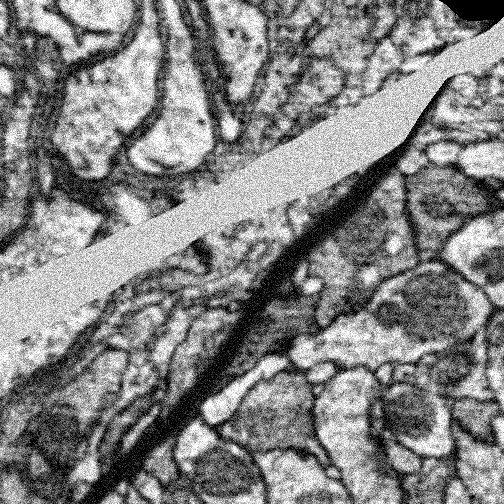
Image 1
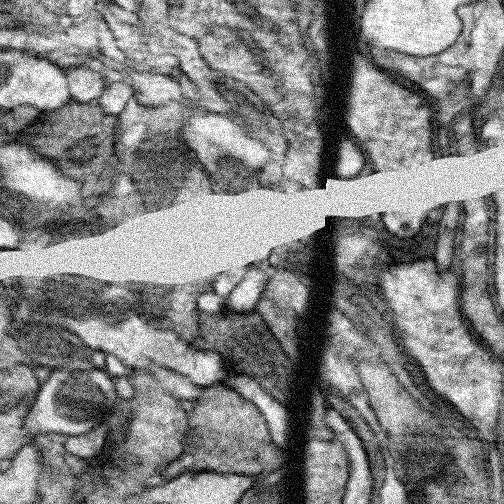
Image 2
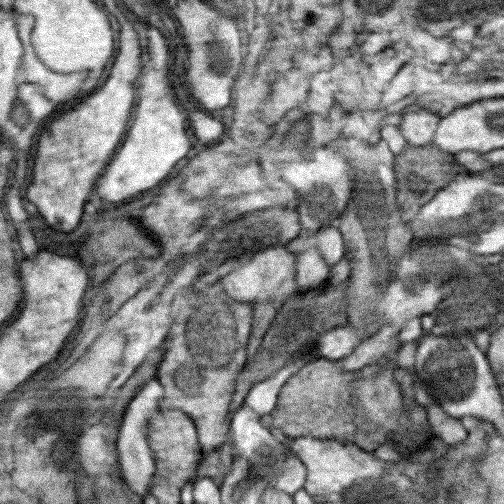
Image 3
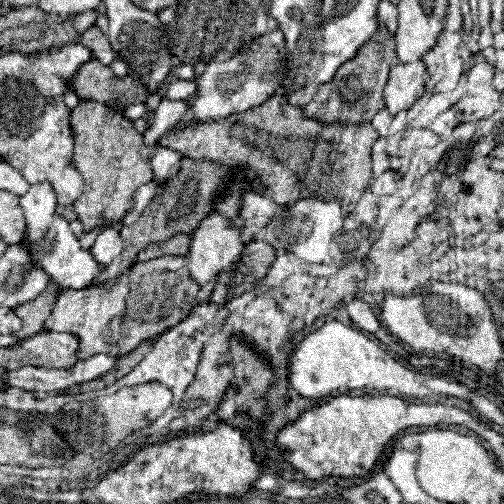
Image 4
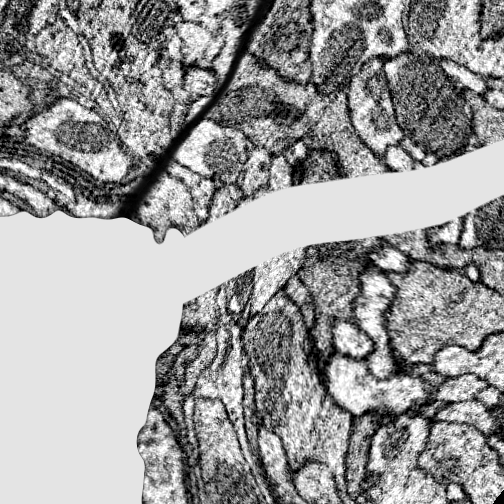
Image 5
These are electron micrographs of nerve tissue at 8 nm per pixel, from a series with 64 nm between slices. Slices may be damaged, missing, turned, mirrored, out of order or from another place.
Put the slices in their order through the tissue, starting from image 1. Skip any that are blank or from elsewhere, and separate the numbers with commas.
1, 2, 3, 4, 5

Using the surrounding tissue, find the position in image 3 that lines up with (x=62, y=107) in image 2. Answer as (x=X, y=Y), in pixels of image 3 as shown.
(x=435, y=149)

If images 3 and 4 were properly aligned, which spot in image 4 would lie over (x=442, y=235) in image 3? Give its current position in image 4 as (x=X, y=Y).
(x=298, y=50)

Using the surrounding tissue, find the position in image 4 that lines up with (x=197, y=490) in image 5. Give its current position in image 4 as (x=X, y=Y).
(x=110, y=460)

